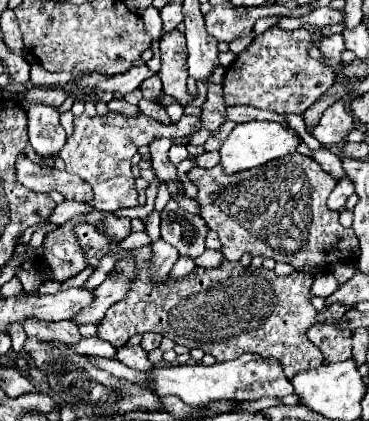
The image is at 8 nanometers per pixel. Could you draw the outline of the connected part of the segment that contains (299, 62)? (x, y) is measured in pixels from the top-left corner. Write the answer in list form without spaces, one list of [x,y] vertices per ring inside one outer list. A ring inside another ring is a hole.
[[[268,28],[264,34],[256,36],[252,44],[242,50],[234,64],[226,70],[224,76],[224,100],[228,106],[244,104],[264,110],[282,112],[296,112],[302,114],[310,108],[332,84],[334,84],[334,70],[314,58],[308,56],[308,46],[312,42],[312,34],[306,28],[298,30],[278,30]]]

